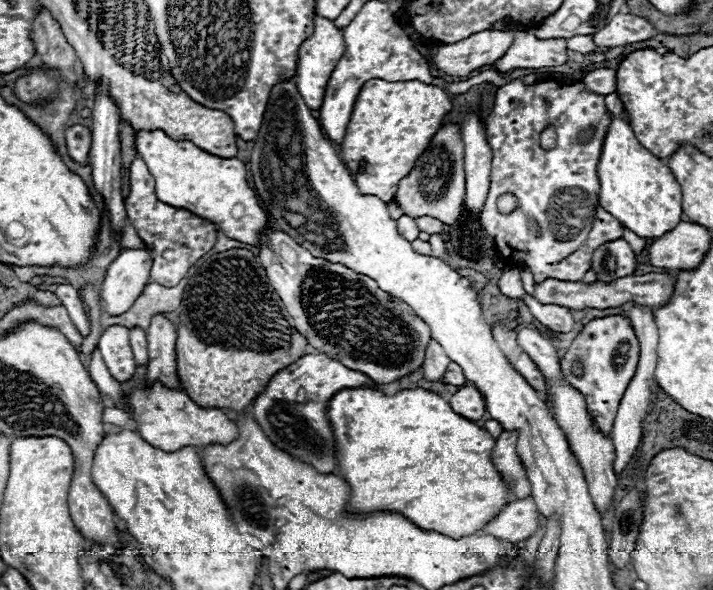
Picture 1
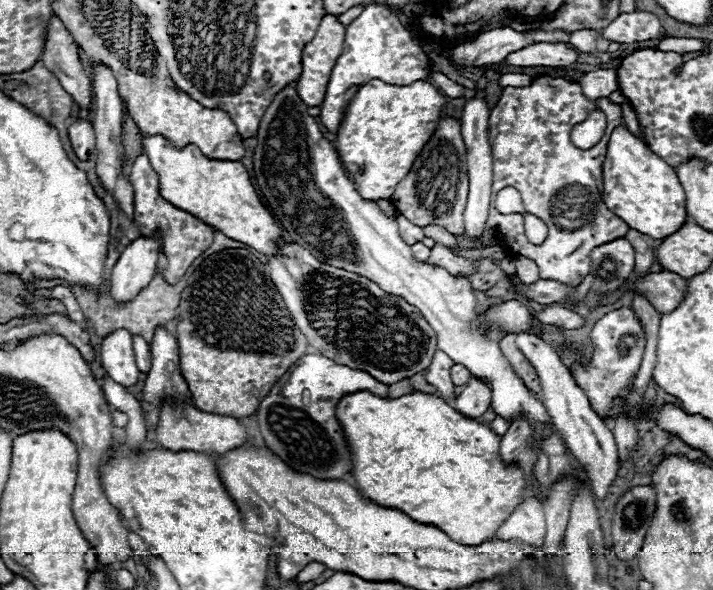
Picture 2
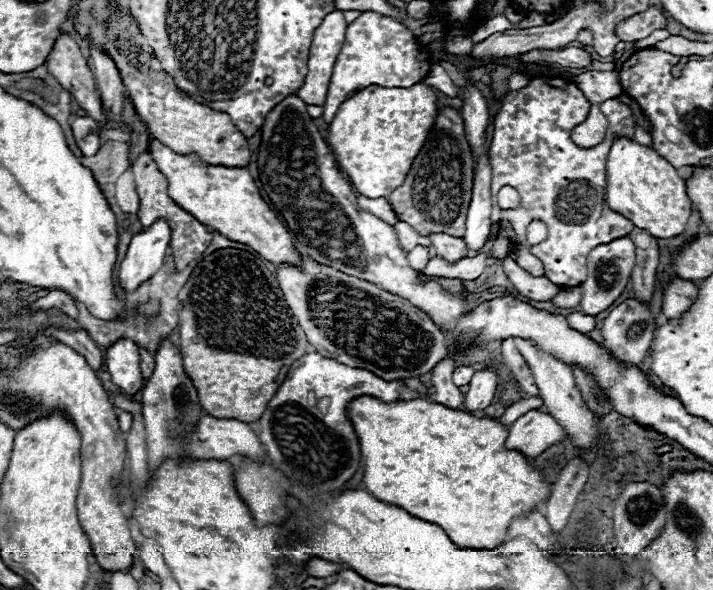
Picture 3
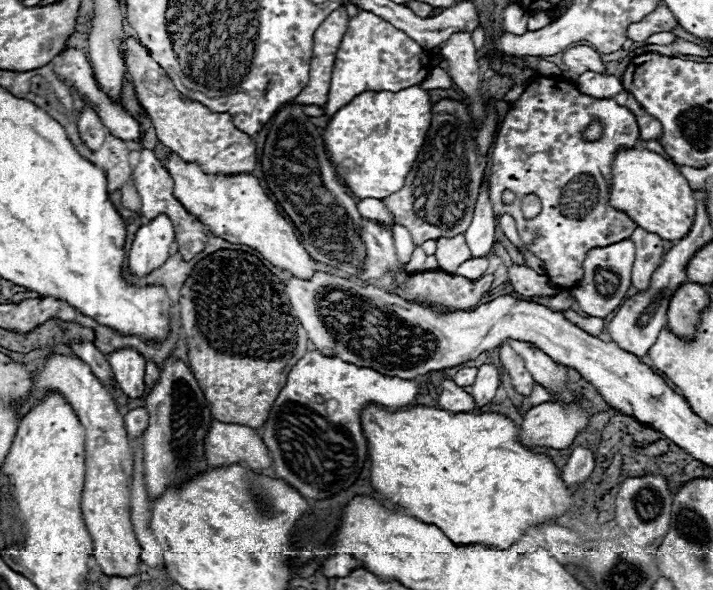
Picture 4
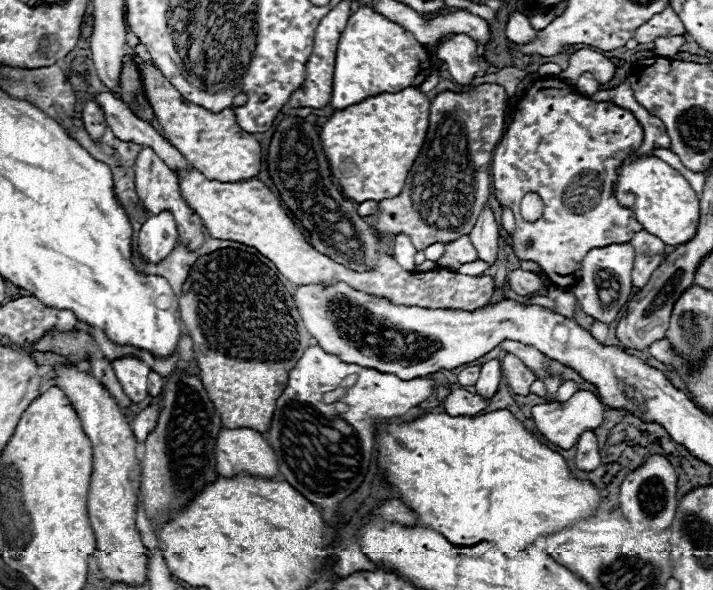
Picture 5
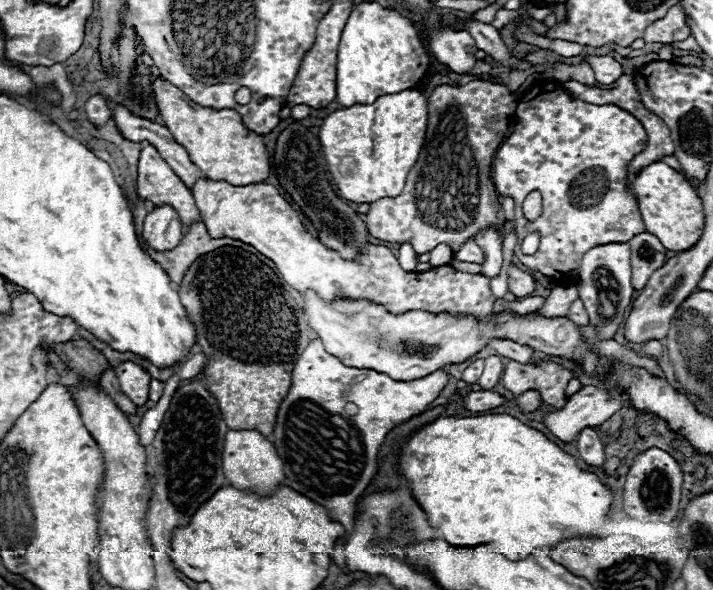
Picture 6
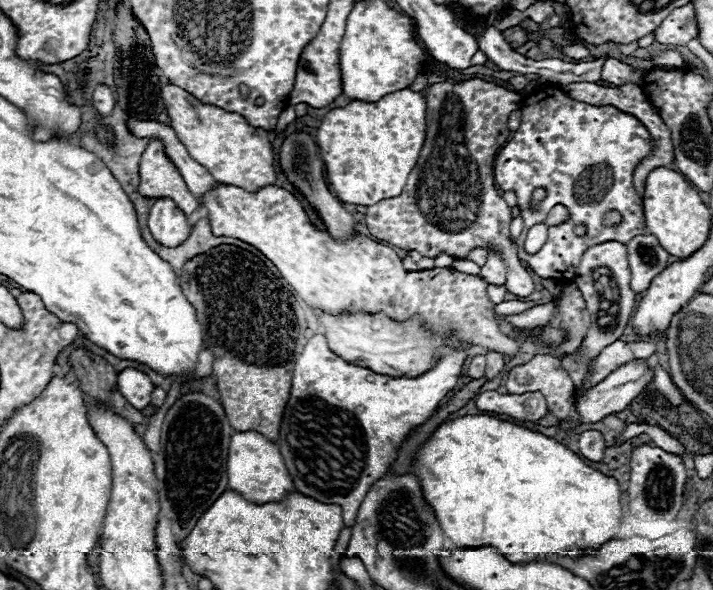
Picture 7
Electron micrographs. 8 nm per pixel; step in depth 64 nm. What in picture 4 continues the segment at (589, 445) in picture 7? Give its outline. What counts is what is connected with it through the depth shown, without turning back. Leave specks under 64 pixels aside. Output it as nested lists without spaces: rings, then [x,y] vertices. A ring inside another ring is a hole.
[[[580,446],[572,452],[568,464],[562,468],[562,482],[566,484],[566,488],[578,488],[578,484],[582,484],[584,480],[588,480],[588,476],[594,470],[594,456],[588,450],[588,446]]]

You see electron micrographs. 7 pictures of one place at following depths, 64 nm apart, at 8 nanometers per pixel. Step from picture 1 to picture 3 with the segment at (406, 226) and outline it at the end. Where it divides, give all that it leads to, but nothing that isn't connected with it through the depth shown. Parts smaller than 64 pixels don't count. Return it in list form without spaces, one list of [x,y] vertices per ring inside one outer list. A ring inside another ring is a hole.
[[[398,220],[396,224],[396,232],[398,232],[398,240],[400,240],[400,244],[402,244],[402,248],[404,250],[412,250],[414,246],[418,246],[418,244],[422,244],[422,246],[430,246],[430,240],[428,240],[428,236],[420,236],[408,222],[404,222],[404,220]]]

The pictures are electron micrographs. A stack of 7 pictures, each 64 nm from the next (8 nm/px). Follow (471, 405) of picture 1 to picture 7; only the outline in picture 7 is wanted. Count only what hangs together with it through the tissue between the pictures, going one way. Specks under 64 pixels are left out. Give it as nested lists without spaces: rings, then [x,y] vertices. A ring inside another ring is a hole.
[[[488,352],[486,354],[486,372],[484,372],[484,378],[490,382],[496,376],[500,376],[502,370],[504,370],[504,356],[498,354],[498,352]]]

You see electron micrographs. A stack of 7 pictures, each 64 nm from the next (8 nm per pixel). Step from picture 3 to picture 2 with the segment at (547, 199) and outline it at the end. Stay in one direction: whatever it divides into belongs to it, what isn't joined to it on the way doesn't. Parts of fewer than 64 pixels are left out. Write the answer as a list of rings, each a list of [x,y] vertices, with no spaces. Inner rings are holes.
[[[542,76],[530,86],[502,88],[488,124],[488,140],[494,156],[494,180],[486,228],[498,234],[500,244],[510,256],[534,260],[542,280],[550,278],[578,286],[582,278],[590,274],[592,250],[608,240],[626,236],[630,230],[624,220],[602,204],[602,162],[606,158],[606,146],[612,130],[618,124],[624,124],[620,106],[610,104],[608,98],[592,102],[582,94],[580,84]],[[596,108],[606,114],[608,126],[596,146],[580,150],[570,142],[570,132]],[[506,186],[516,188],[522,196],[524,210],[538,216],[548,226],[548,238],[542,244],[528,242],[522,214],[500,214],[494,208],[494,196]]]

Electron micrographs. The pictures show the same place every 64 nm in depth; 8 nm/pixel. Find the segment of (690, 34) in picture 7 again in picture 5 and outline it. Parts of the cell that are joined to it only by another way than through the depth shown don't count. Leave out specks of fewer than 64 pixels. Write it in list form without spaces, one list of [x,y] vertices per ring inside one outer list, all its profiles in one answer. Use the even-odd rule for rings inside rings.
[[[664,8],[660,14],[652,16],[640,28],[634,30],[634,40],[640,44],[652,42],[658,36],[684,36],[686,30],[672,8]]]

